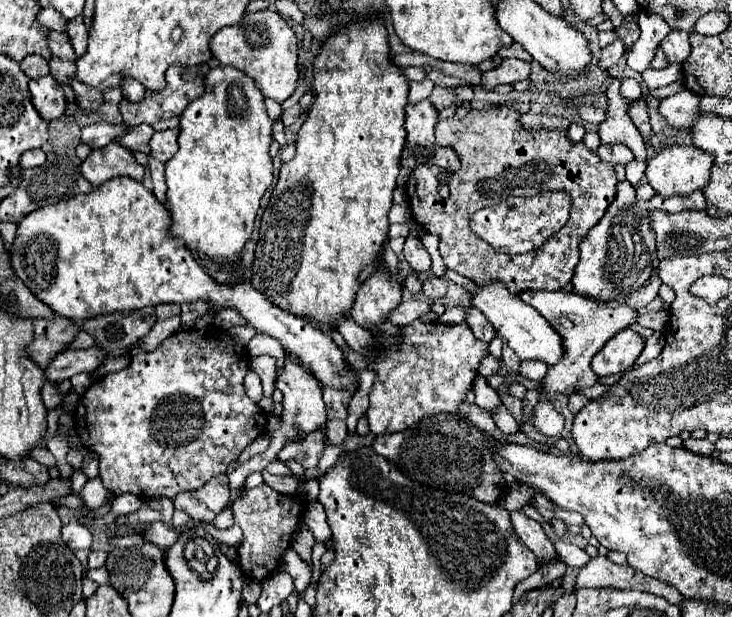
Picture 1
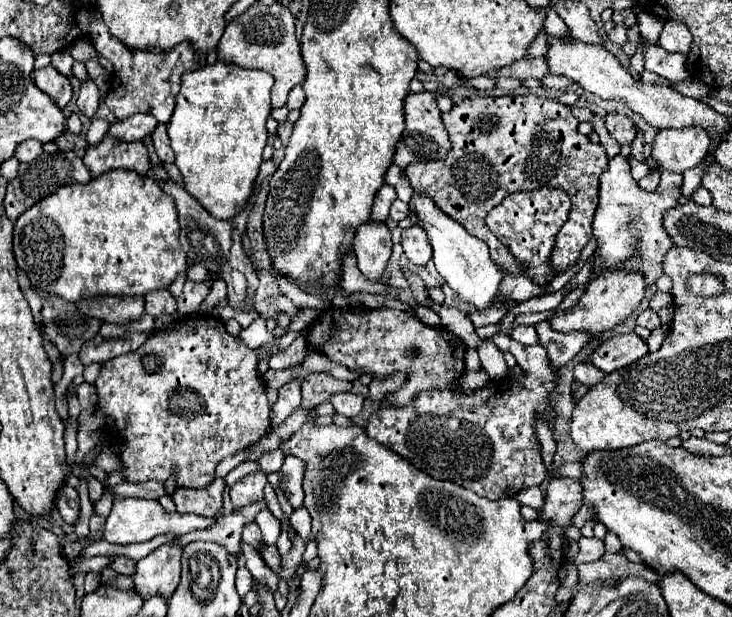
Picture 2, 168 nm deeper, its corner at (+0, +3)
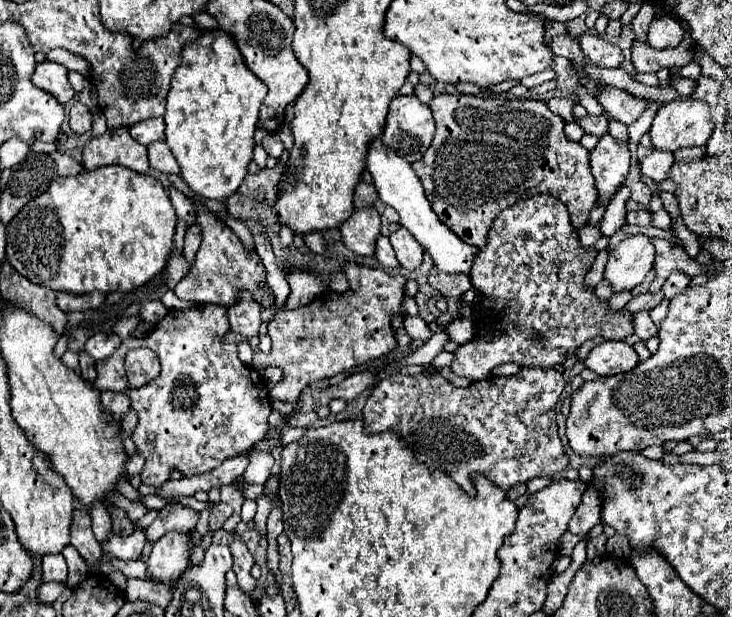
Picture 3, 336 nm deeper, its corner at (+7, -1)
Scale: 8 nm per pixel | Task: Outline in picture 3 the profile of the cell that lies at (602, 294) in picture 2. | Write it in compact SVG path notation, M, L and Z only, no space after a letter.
M633 235L621 241L609 255L605 279L611 283L613 293L631 291L643 283L653 265L653 245L645 235Z

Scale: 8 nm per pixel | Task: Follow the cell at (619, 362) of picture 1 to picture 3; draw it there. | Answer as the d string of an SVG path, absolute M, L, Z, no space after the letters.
M605 341L593 347L585 359L587 369L597 375L617 375L633 369L639 363L639 357L633 347L625 341Z

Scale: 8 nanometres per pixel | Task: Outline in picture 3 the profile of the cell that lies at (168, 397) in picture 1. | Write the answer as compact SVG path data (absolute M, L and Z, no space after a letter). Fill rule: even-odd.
M205 305L201 311L169 311L169 315L161 323L157 323L151 333L141 339L125 339L119 351L115 351L109 359L97 361L97 379L93 381L93 387L99 393L111 391L127 395L131 399L131 409L139 417L131 439L137 447L137 455L145 459L141 483L159 487L169 479L169 473L173 469L179 469L183 477L207 473L219 467L225 459L249 451L249 447L257 443L257 439L261 439L261 435L265 435L265 431L269 429L269 389L253 367L239 361L237 345L223 341L223 335L227 331L229 321L225 319L225 307L221 305ZM137 347L149 347L157 353L161 361L161 375L143 387L129 387L123 361L127 351ZM149 433L155 433L155 441L147 439Z

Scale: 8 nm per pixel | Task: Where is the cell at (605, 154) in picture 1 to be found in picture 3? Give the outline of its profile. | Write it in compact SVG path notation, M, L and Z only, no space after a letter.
M601 85L595 93L595 99L603 107L603 117L607 121L619 121L623 125L633 125L645 111L645 99L633 99L623 89Z

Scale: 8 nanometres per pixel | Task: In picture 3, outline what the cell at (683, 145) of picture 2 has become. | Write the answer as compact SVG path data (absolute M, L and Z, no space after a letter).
M681 99L681 101L665 103L665 107L661 107L661 111L657 111L657 115L651 123L651 129L649 129L649 137L651 137L653 149L675 153L677 149L703 147L713 133L713 127L715 127L715 123L711 119L711 109L703 101Z

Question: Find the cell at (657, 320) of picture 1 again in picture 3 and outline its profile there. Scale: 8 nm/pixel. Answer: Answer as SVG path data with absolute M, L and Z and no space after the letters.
M639 311L639 313L633 315L633 331L635 331L635 335L637 335L641 341L647 341L647 339L655 337L659 329L653 325L649 313Z

